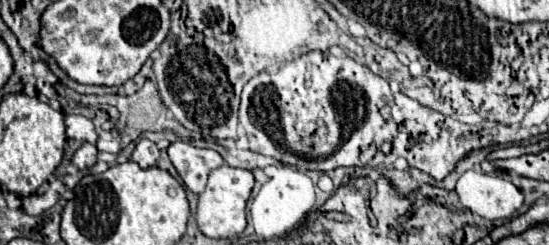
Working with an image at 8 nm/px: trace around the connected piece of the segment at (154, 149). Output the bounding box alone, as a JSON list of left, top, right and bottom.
[132,140,160,168]

